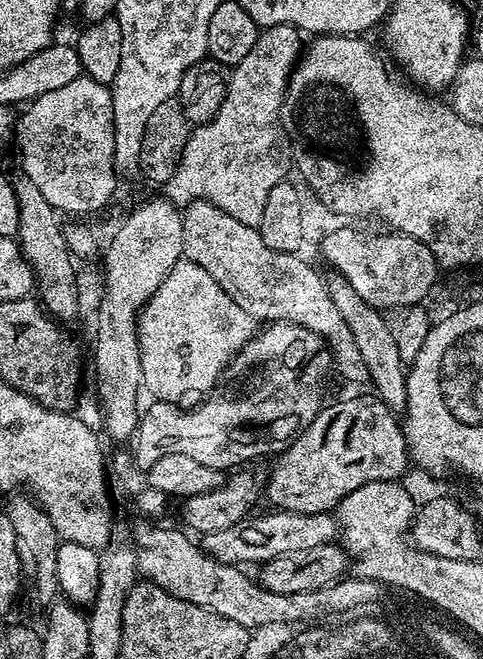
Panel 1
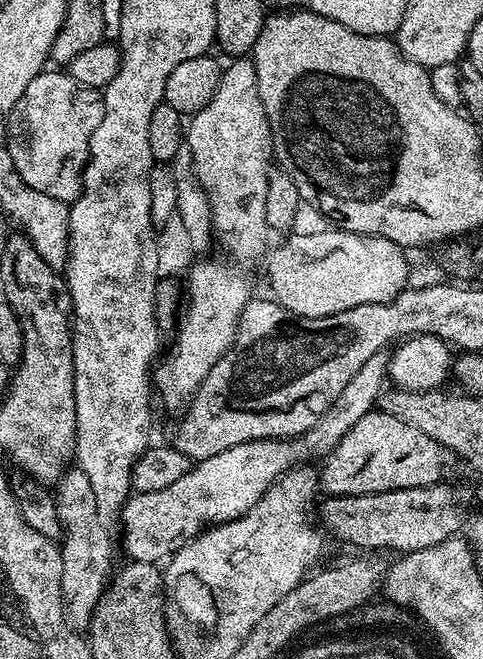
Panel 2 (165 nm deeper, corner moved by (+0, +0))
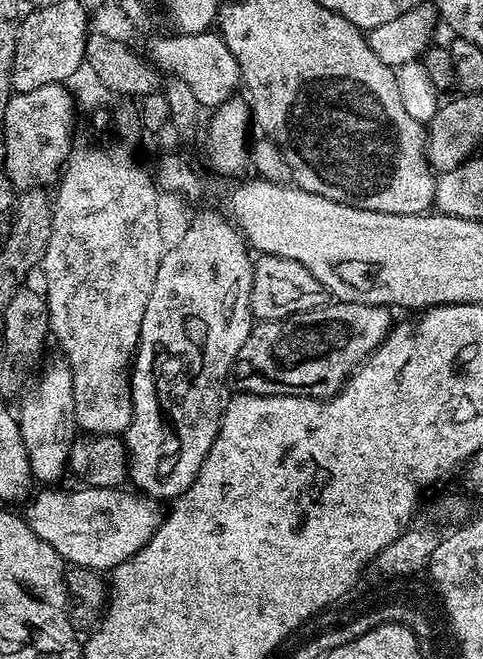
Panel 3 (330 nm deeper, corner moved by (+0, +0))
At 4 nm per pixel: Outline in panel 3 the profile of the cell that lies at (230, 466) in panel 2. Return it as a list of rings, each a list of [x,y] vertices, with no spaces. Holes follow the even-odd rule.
[[[48,486],[37,491],[27,501],[26,519],[30,530],[38,534],[50,546],[54,546],[56,553],[69,565],[78,568],[90,568],[93,572],[101,574],[116,568],[122,562],[126,562],[138,550],[150,542],[150,538],[158,530],[162,519],[161,505],[153,500],[151,496],[137,494],[135,491],[118,488],[90,488],[80,486],[77,492],[63,492],[63,487]]]

